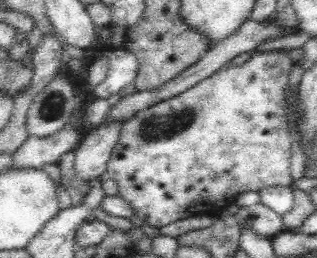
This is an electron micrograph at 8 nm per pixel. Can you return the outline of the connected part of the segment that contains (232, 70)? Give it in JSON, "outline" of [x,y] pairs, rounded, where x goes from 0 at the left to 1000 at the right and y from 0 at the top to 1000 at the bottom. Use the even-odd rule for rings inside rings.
{"outline":[[[905,190],[808,198],[776,240],[751,248],[751,256],[707,252],[669,295],[612,326],[599,349],[584,349],[543,380],[517,384],[486,411],[442,426],[391,481],[369,574],[360,574],[353,605],[341,620],[331,690],[347,690],[372,709],[372,756],[423,802],[429,833],[454,853],[457,868],[502,884],[568,845],[678,829],[697,806],[735,787],[738,760],[757,744],[820,740],[826,729],[852,729],[852,721],[912,721],[924,702],[915,686],[921,539],[909,453],[899,438],[909,419],[909,403],[899,395],[899,333],[909,326],[909,291],[924,248],[931,248],[931,233],[915,221]]]}

